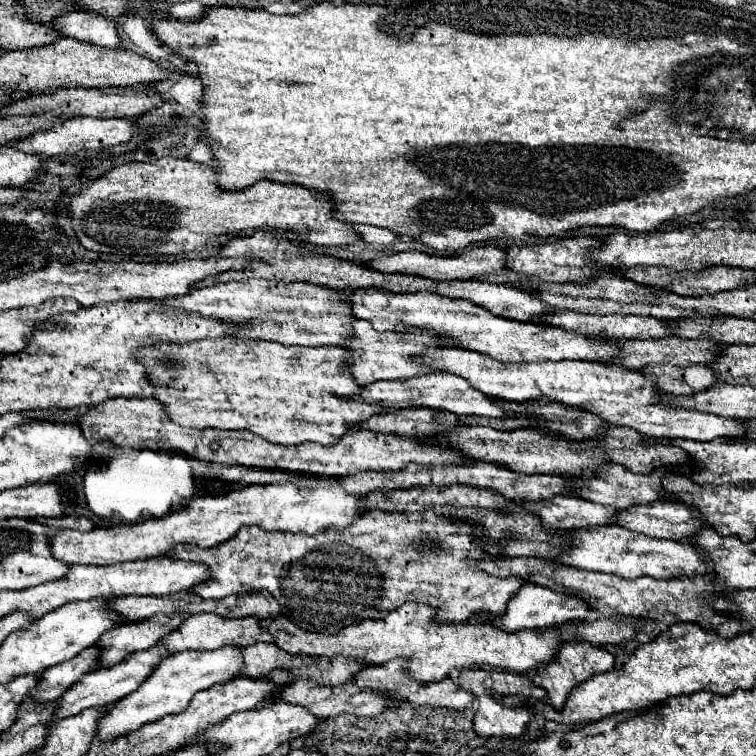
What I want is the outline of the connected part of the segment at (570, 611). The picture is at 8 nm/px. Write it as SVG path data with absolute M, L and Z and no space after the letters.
M526 583L516 597L512 597L512 601L508 601L508 609L500 615L500 617L492 617L490 613L480 613L478 615L478 623L490 623L492 627L506 631L506 633L516 633L516 631L524 631L524 629L548 629L554 627L556 623L568 623L568 621L584 621L590 615L590 607L580 601L578 597L568 597L564 593L556 593L548 587L540 587L540 585L532 585Z

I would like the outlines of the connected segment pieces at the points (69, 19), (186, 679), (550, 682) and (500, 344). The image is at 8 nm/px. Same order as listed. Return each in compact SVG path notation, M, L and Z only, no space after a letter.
M72 11L72 13L60 13L60 17L54 17L50 23L62 37L72 37L90 45L100 47L118 47L120 37L114 21L86 13L86 11Z
M226 645L224 649L216 649L216 651L202 651L202 653L184 651L184 653L170 655L156 665L152 675L134 693L116 701L108 709L108 713L100 719L100 725L96 727L96 737L102 741L114 741L116 737L122 737L126 733L140 729L144 723L158 721L164 715L182 713L198 691L210 689L216 683L226 683L234 679L236 671L240 671L242 667L244 667L242 653L236 645Z
M568 641L564 645L560 645L560 653L556 653L556 661L552 661L550 665L540 665L536 669L534 675L534 683L542 689L546 689L550 703L560 709L566 703L566 697L570 693L572 687L588 681L592 675L602 673L602 671L610 671L614 667L614 657L602 649L602 647L592 647L592 645L584 645L584 641Z
M368 287L354 289L348 293L352 305L352 315L356 319L366 319L374 325L376 331L394 331L408 333L410 329L430 331L440 337L444 347L460 347L468 351L486 353L496 361L562 361L562 359L580 359L596 361L618 357L620 349L612 343L598 341L580 333L570 333L564 329L552 329L546 325L534 325L524 321L508 321L488 313L486 309L472 305L464 299L448 299L436 293L390 293L384 289Z

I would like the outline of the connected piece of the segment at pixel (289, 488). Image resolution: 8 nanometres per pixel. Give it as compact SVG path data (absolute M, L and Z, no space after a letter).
M294 483L284 485L248 485L236 489L228 495L208 495L194 497L184 505L184 509L170 513L168 517L148 519L132 525L116 527L96 527L88 533L62 529L50 533L50 549L58 561L66 565L112 565L124 561L150 559L170 553L178 543L194 543L202 549L210 549L232 539L240 527L258 525L264 531L290 531L316 535L328 527L348 527L364 515L362 503L366 497L352 495L342 489L342 485L324 485L316 491L300 491Z

